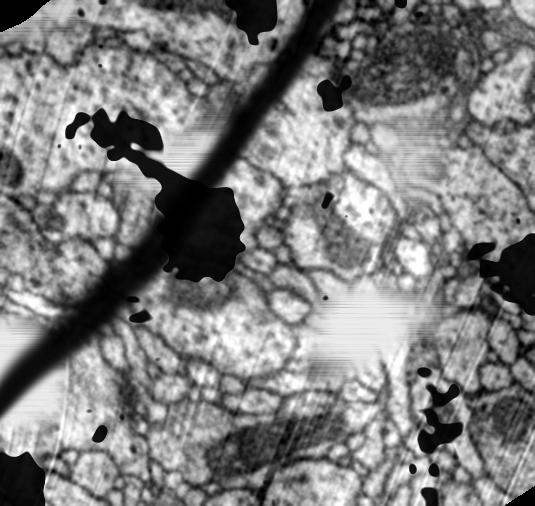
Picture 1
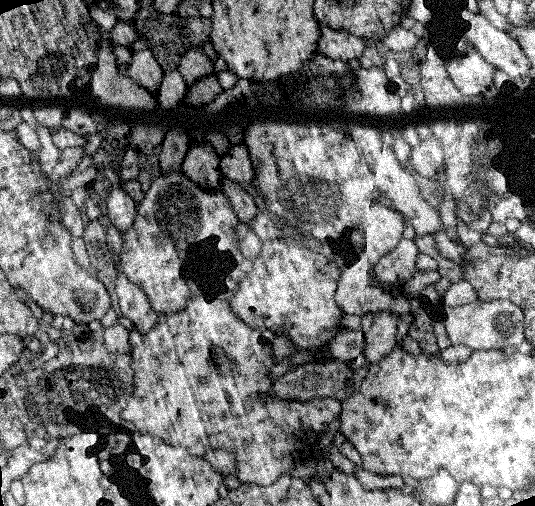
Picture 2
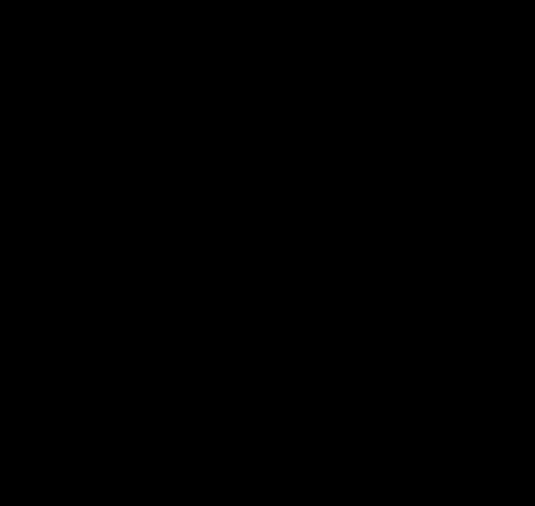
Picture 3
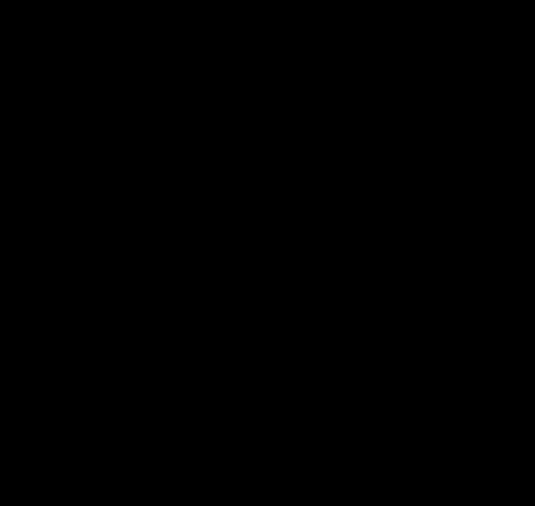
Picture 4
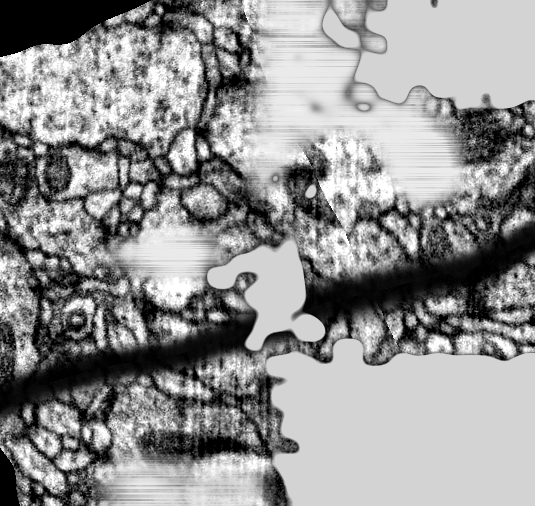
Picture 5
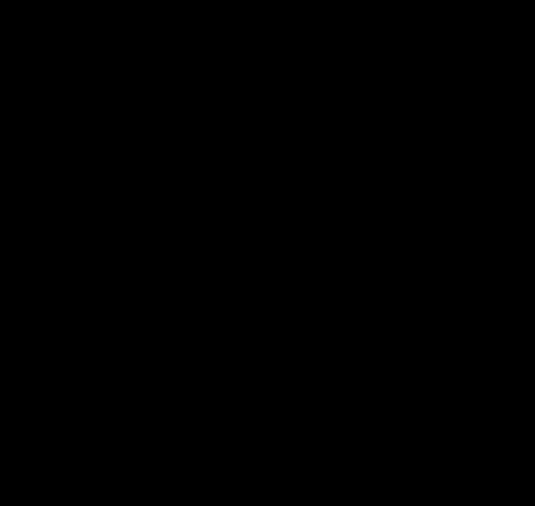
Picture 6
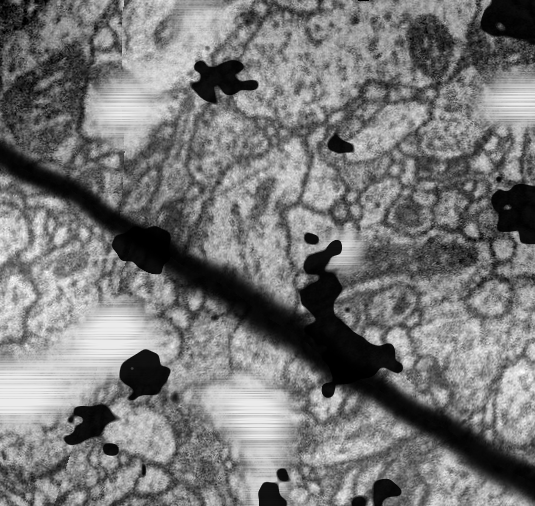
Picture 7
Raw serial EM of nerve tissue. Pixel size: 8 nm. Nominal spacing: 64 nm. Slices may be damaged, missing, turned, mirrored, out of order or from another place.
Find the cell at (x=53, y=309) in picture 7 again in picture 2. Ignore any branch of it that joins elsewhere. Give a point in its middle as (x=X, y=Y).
(x=2, y=186)

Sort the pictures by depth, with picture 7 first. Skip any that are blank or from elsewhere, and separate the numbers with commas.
7, 1, 2, 5

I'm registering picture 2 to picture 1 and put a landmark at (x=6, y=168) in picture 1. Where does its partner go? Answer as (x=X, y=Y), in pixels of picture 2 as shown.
(x=527, y=380)

